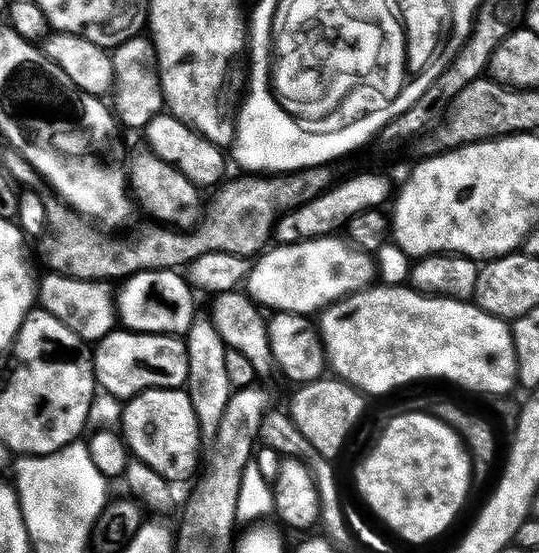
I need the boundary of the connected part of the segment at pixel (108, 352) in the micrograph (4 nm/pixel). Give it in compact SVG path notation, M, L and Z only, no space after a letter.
M116 329L99 340L93 354L98 386L122 401L130 401L146 391L186 388L189 377L187 344L174 335L140 335L138 331Z

